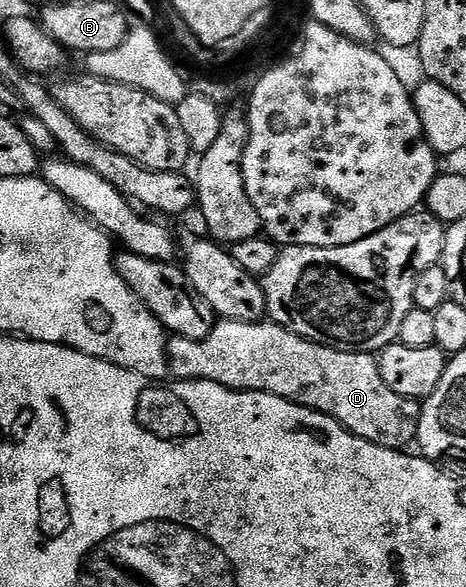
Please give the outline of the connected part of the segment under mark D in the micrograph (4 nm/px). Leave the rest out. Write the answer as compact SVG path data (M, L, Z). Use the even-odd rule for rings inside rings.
M217 319L214 330L201 340L173 335L168 340L168 371L177 380L209 380L239 392L265 392L286 398L298 406L306 406L334 418L346 431L383 448L407 449L408 443L416 440L420 429L421 401L394 394L394 390L386 386L373 353L343 352L322 346L286 330L281 324Z

